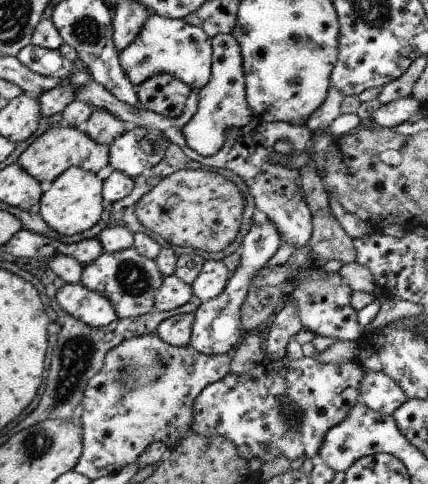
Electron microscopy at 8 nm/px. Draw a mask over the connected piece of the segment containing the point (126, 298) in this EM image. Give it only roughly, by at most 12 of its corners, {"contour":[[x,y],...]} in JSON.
{"contour":[[132,246],[82,266],[117,318],[153,308],[161,275]]}

